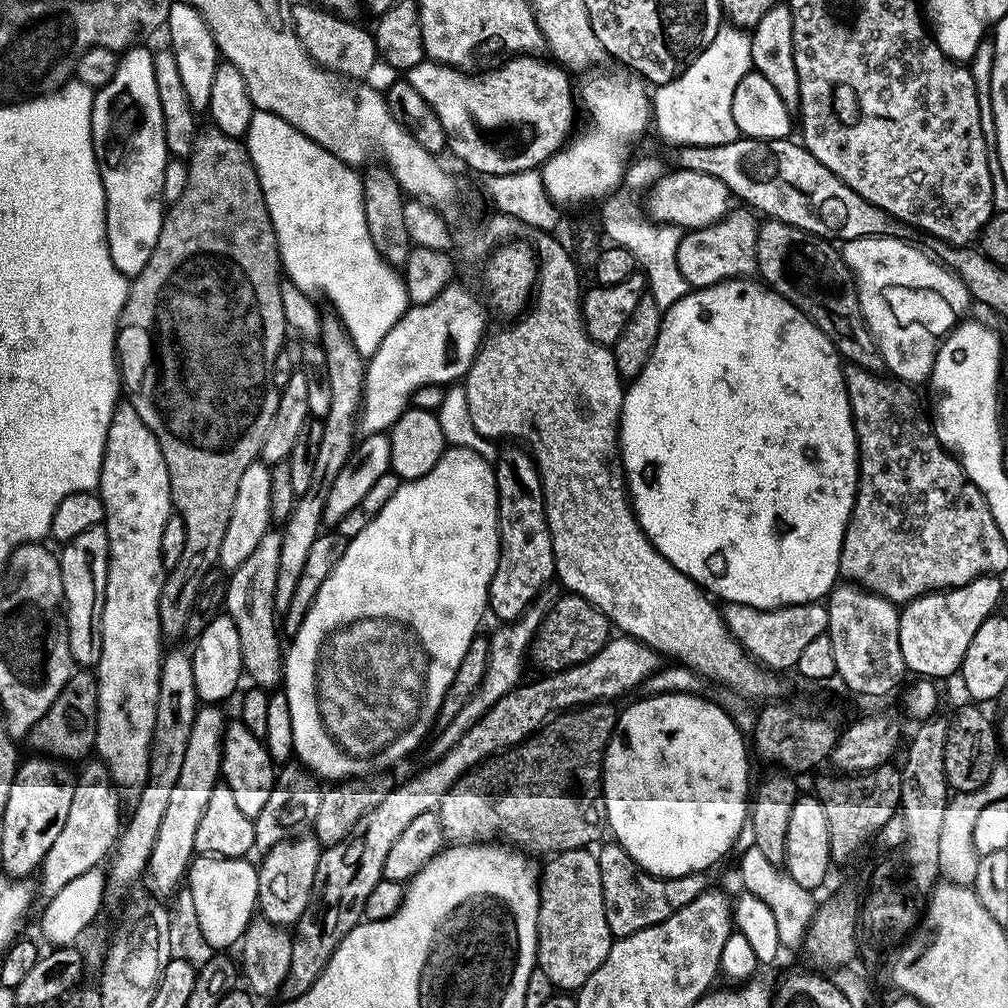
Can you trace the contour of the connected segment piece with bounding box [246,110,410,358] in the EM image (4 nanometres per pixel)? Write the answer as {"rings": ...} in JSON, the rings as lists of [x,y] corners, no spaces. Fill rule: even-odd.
{"rings":[[[253,111],[248,127],[246,147],[262,186],[264,201],[272,219],[272,229],[282,238],[282,268],[287,279],[302,289],[324,288],[331,307],[346,326],[358,354],[373,356],[381,339],[390,334],[394,325],[404,317],[410,305],[404,277],[393,265],[387,264],[370,242],[366,230],[364,181],[351,164],[343,164],[334,154],[306,138],[290,122],[269,112]]]}

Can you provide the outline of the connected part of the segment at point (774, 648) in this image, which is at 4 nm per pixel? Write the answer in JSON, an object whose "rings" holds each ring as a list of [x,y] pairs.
{"rings":[[[820,602],[791,604],[775,610],[725,603],[722,615],[728,633],[748,651],[748,655],[757,664],[771,665],[773,669],[795,669],[802,650],[806,650],[806,646],[809,642],[814,642],[814,638],[823,636],[828,631],[828,610]]]}

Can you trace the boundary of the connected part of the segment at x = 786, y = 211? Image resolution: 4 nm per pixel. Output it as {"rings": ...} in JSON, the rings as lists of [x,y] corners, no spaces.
{"rings":[[[737,138],[734,142],[726,142],[718,146],[690,146],[683,145],[676,156],[680,168],[689,168],[702,174],[710,174],[718,178],[728,187],[729,193],[736,196],[737,201],[743,202],[749,209],[758,211],[761,215],[782,222],[787,225],[797,226],[815,236],[833,242],[844,243],[854,238],[868,236],[892,236],[907,239],[910,230],[907,225],[885,214],[880,207],[866,202],[860,195],[850,190],[832,171],[818,162],[810,154],[808,148],[801,143],[794,143],[793,139],[766,139],[750,140]]]}

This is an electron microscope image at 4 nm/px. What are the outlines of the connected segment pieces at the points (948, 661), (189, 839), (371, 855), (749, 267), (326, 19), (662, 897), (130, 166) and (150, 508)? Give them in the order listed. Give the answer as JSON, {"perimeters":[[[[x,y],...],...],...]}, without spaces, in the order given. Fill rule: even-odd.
{"perimeters":[[[[999,575],[979,576],[957,588],[927,592],[903,605],[900,641],[905,669],[917,672],[915,675],[920,678],[955,677],[966,658],[966,650],[970,650],[970,642],[974,642],[974,634],[978,634],[978,626],[997,611],[996,603],[1004,592],[1000,580]]],[[[204,706],[194,718],[194,730],[190,730],[190,742],[186,746],[186,758],[182,762],[182,775],[174,786],[166,814],[162,817],[162,826],[158,829],[158,842],[154,842],[154,850],[148,863],[146,884],[149,884],[155,895],[168,896],[176,887],[181,887],[193,859],[196,847],[194,834],[198,834],[198,822],[202,822],[202,814],[206,811],[206,802],[210,802],[210,794],[221,783],[220,759],[224,745],[223,707]]],[[[620,634],[617,637],[617,640],[616,637],[609,639],[597,656],[578,666],[541,675],[541,680],[530,681],[529,679],[527,682],[517,684],[514,690],[510,690],[510,694],[506,694],[506,698],[498,698],[498,702],[494,702],[494,706],[490,706],[490,710],[486,710],[486,714],[482,714],[482,718],[478,718],[478,722],[474,722],[474,726],[470,726],[470,730],[466,730],[466,734],[462,734],[462,738],[458,738],[458,742],[450,746],[450,750],[446,750],[444,756],[435,757],[429,768],[424,768],[417,776],[410,777],[401,788],[393,787],[389,790],[386,798],[382,798],[380,805],[360,819],[360,825],[356,827],[352,835],[342,842],[327,845],[321,851],[318,874],[314,874],[312,897],[302,918],[294,925],[294,931],[291,933],[290,974],[286,974],[279,991],[279,995],[284,1000],[297,1000],[299,996],[306,994],[306,990],[310,990],[310,986],[314,986],[314,982],[318,982],[322,970],[330,962],[342,938],[346,938],[346,934],[350,934],[350,930],[354,930],[356,925],[361,923],[366,898],[370,898],[370,890],[374,890],[374,886],[378,886],[378,882],[384,879],[386,854],[389,853],[390,846],[394,846],[398,834],[402,834],[402,830],[406,830],[406,826],[414,818],[418,818],[418,814],[426,814],[439,809],[440,799],[447,794],[450,786],[454,786],[454,782],[458,782],[458,778],[465,776],[471,768],[475,768],[489,756],[495,756],[497,752],[503,752],[505,748],[513,748],[524,741],[527,736],[534,735],[539,728],[543,728],[552,719],[554,714],[567,712],[586,704],[616,702],[619,696],[634,691],[636,687],[639,689],[646,680],[659,672],[662,668],[660,653],[655,652],[653,648],[646,646],[640,640],[633,640],[631,636]]],[[[744,206],[733,207],[718,222],[705,228],[694,228],[685,231],[678,242],[678,270],[686,278],[689,289],[709,288],[723,280],[748,278],[756,272],[756,243],[758,242],[758,216],[755,211]]],[[[295,3],[291,8],[292,24],[295,26],[296,37],[307,50],[313,61],[320,67],[336,75],[352,80],[366,80],[375,64],[378,64],[375,47],[372,45],[371,35],[352,24],[353,21],[339,17],[325,9],[306,4]]],[[[604,842],[596,852],[598,874],[602,874],[602,902],[606,906],[606,926],[610,926],[613,937],[638,934],[646,926],[666,922],[670,914],[678,914],[682,906],[694,902],[698,894],[709,891],[707,871],[691,872],[685,876],[655,876],[647,872],[621,844]]],[[[144,46],[127,49],[119,57],[114,76],[92,97],[92,145],[104,187],[108,249],[110,258],[114,258],[114,266],[118,266],[120,273],[129,278],[142,274],[146,262],[150,262],[150,254],[154,254],[154,246],[158,246],[158,234],[162,230],[166,211],[162,174],[170,159],[164,137],[162,102],[158,98],[158,85],[154,83],[153,53],[146,49]]],[[[127,402],[117,403],[104,447],[104,461],[100,467],[98,495],[104,504],[103,527],[108,530],[108,577],[102,610],[102,658],[96,663],[96,742],[95,755],[108,769],[117,789],[139,790],[148,777],[148,751],[154,734],[154,718],[158,706],[158,682],[162,659],[162,637],[158,622],[158,598],[166,569],[162,562],[162,530],[174,515],[170,474],[166,458],[158,446],[158,438],[138,418],[138,410]]]]}

